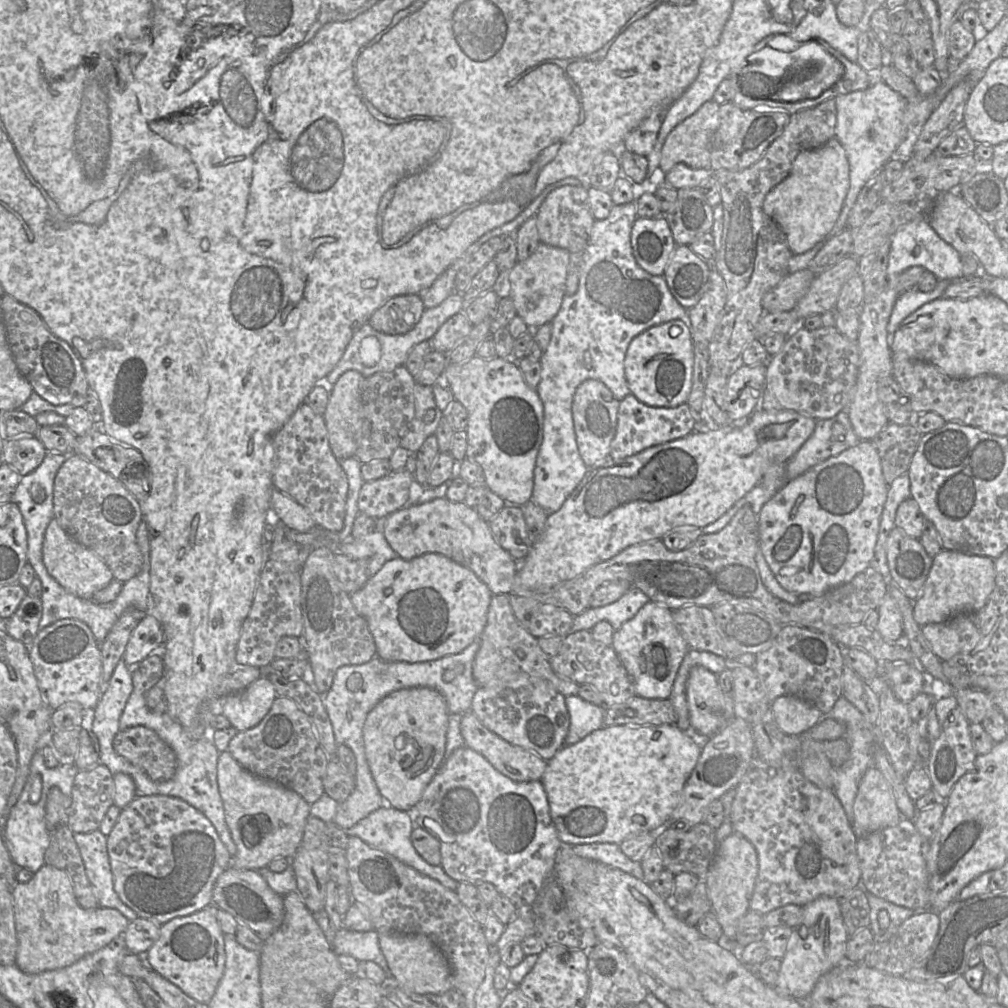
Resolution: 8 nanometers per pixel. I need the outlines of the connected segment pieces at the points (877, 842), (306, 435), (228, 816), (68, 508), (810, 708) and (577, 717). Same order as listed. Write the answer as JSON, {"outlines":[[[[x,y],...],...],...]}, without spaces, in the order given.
{"outlines":[[[[905,818],[895,826],[857,838],[856,851],[864,891],[914,912],[929,911],[928,841],[918,832],[913,820]]],[[[303,402],[284,426],[276,432],[273,437],[273,446],[274,469],[272,483],[274,488],[302,505],[319,528],[332,532],[342,530],[348,493],[348,479],[331,450],[323,415],[315,413],[306,402]]],[[[228,751],[219,754],[217,782],[225,821],[237,848],[231,866],[261,871],[276,858],[291,859],[301,845],[310,805],[280,783],[250,773]]],[[[72,453],[66,457],[55,476],[53,509],[54,519],[59,525],[73,539],[95,552],[109,567],[115,579],[124,583],[141,571],[143,556],[136,540],[136,532],[142,521],[140,503],[120,480],[84,457]]],[[[791,695],[775,699],[771,709],[778,727],[789,736],[806,733],[824,716],[811,702]]],[[[578,695],[565,697],[570,725],[565,744],[575,744],[593,731],[604,726],[606,707],[588,702]]]]}

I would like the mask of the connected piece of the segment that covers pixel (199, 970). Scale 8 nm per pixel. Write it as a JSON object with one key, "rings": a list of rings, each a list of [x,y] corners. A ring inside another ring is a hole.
{"rings":[[[214,904],[188,916],[177,917],[160,925],[156,942],[144,955],[147,965],[187,996],[207,1004],[223,976],[226,955],[224,933],[216,918]]]}

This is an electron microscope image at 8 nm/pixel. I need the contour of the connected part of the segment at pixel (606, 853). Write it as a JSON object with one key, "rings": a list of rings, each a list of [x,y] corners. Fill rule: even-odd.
{"rings":[[[594,842],[581,844],[563,844],[579,856],[594,859],[607,865],[621,869],[639,880],[644,880],[644,873],[640,862],[627,857],[620,849],[620,845],[609,842]]]}

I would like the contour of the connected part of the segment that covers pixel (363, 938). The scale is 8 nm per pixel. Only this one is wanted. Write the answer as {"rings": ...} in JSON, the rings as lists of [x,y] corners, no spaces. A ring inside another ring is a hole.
{"rings":[[[341,928],[337,931],[331,948],[336,955],[348,955],[359,962],[375,962],[385,972],[388,983],[395,983],[380,949],[377,931],[356,932]]]}

